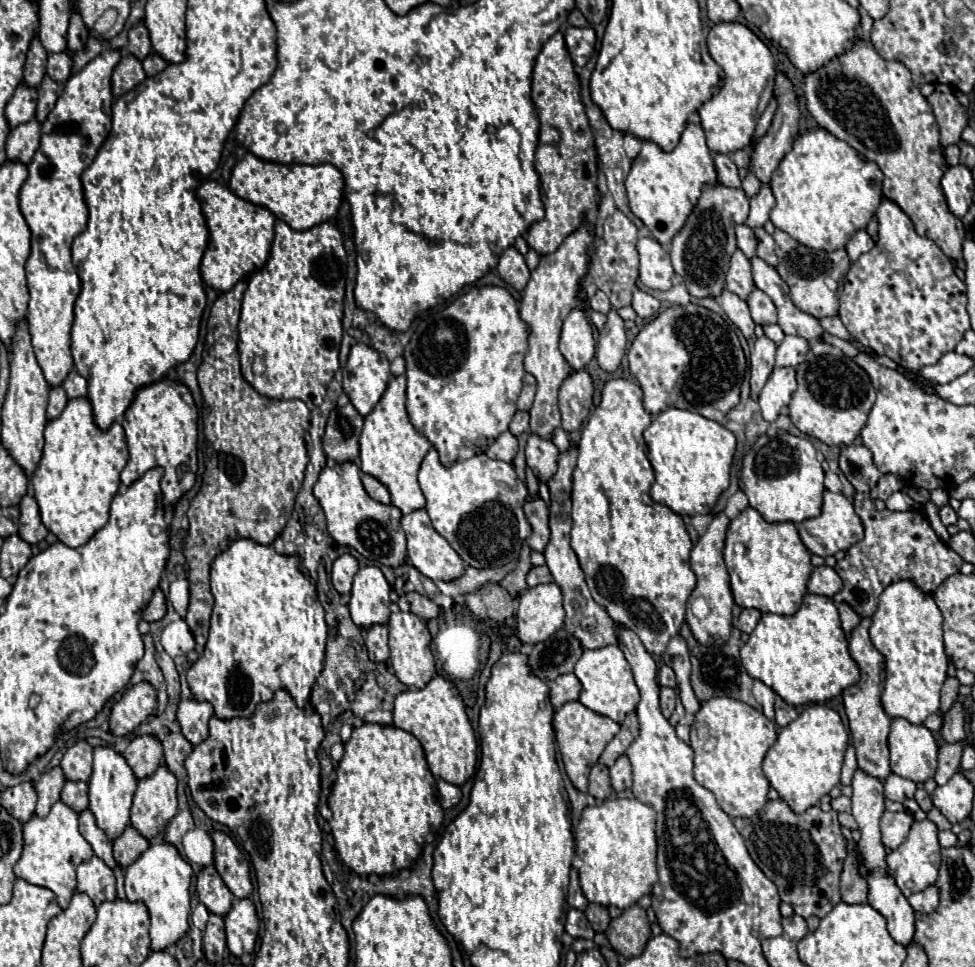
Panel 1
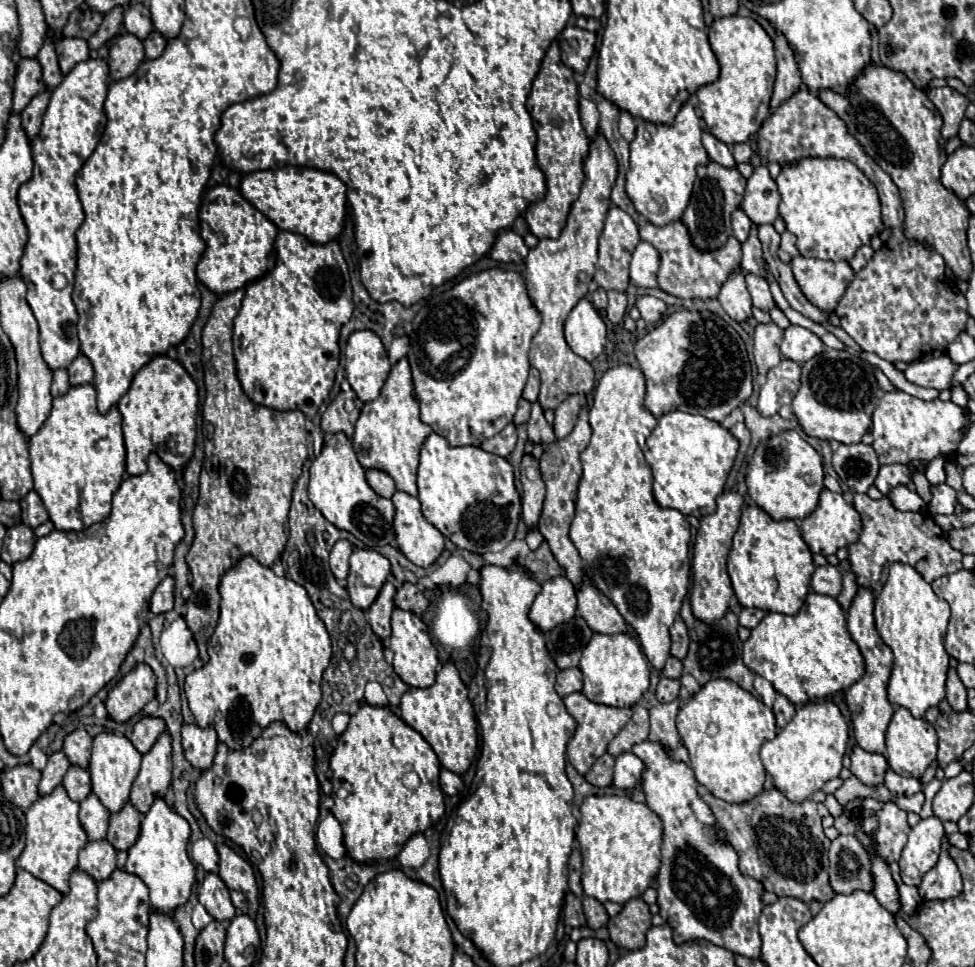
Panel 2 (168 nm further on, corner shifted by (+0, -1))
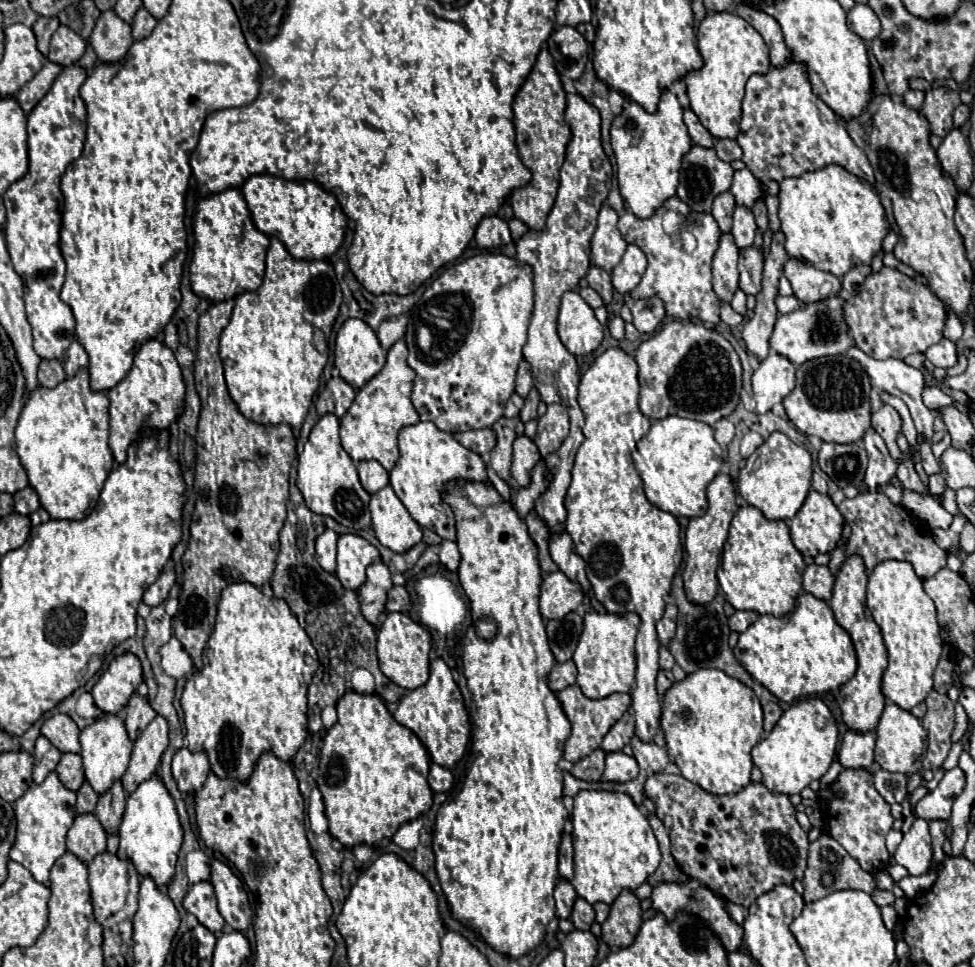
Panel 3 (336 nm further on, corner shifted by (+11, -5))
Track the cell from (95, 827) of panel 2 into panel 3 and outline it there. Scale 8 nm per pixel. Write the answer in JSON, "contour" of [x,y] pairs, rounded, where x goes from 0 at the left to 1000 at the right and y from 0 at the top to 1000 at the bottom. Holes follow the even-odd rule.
{"contour":[[[87,809],[81,817],[79,817],[79,840],[85,842],[85,840],[95,840],[97,831],[99,831],[99,819],[95,819],[93,811]]]}

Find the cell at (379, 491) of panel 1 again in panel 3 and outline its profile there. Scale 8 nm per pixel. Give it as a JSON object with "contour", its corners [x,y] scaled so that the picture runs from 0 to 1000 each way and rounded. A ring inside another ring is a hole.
{"contour":[[[372,476],[366,480],[366,488],[372,505],[383,511],[399,501],[399,488],[387,476]]]}

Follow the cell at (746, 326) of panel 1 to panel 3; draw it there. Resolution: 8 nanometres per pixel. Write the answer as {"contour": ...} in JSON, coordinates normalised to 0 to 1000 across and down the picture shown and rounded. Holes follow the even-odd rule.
{"contour":[[[739,242],[737,256],[731,265],[731,300],[739,310],[750,312],[754,300],[758,298],[758,279],[756,279],[758,256],[752,252],[752,242]]]}

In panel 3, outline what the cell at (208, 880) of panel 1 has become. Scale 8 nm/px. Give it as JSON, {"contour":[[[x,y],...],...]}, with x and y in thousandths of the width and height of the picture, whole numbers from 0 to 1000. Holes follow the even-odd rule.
{"contour":[[[216,912],[196,914],[188,929],[188,939],[196,943],[212,962],[216,962],[218,966],[227,966],[231,951],[223,941],[223,931]]]}

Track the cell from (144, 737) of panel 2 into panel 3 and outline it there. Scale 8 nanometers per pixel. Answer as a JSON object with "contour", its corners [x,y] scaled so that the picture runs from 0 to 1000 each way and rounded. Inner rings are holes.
{"contour":[[[138,716],[130,730],[126,732],[126,743],[128,743],[128,751],[130,751],[130,757],[132,757],[132,763],[134,765],[141,765],[143,759],[149,755],[149,751],[161,740],[161,736],[157,736],[155,732],[155,726],[151,720],[145,720],[143,716]]]}

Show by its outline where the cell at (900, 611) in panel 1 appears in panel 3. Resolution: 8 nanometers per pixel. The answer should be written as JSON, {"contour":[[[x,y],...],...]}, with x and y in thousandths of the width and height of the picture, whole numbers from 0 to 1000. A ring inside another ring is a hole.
{"contour":[[[908,579],[891,592],[889,629],[906,654],[912,674],[912,689],[906,697],[906,718],[926,734],[947,726],[957,711],[957,693],[963,685],[967,662],[963,656],[961,631],[947,610],[947,600],[928,579]]]}

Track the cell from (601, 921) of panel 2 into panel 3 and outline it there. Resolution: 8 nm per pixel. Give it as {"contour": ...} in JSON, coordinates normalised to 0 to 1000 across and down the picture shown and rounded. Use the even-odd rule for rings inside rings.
{"contour":[[[592,929],[590,931],[590,937],[588,937],[586,953],[590,956],[592,962],[604,962],[606,956],[610,953],[610,941],[608,941],[608,937],[602,931]]]}

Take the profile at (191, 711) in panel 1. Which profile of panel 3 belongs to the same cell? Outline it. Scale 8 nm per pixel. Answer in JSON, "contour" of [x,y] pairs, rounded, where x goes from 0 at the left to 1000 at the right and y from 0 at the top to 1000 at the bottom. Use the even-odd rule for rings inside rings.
{"contour":[[[186,774],[177,782],[177,802],[179,802],[186,819],[200,821],[210,811],[214,798],[216,798],[214,786],[208,776],[194,778],[192,774]]]}

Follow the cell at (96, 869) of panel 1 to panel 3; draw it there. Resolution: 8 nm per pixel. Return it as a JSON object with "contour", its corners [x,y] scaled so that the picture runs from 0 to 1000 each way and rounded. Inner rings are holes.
{"contour":[[[95,840],[79,842],[75,854],[69,860],[69,879],[81,885],[87,893],[93,891],[102,881],[108,881],[110,862]]]}

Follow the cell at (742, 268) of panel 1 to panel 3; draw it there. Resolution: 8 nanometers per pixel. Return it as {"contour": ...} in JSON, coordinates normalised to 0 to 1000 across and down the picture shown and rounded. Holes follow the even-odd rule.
{"contour":[[[688,203],[684,207],[684,215],[692,215],[694,219],[705,219],[705,225],[698,236],[713,244],[715,256],[709,263],[705,263],[701,259],[701,250],[696,244],[686,244],[684,240],[680,240],[676,217],[666,225],[653,225],[645,217],[639,223],[635,223],[633,236],[639,242],[639,246],[645,252],[655,254],[664,265],[664,279],[662,279],[655,296],[647,302],[647,308],[649,310],[668,308],[672,304],[682,312],[682,321],[690,329],[696,329],[696,331],[715,329],[719,333],[737,335],[737,310],[729,296],[729,287],[731,287],[729,285],[729,267],[731,267],[733,259],[737,256],[739,238],[727,219],[717,219],[717,221],[707,219],[707,213],[698,207],[694,207],[694,203]]]}

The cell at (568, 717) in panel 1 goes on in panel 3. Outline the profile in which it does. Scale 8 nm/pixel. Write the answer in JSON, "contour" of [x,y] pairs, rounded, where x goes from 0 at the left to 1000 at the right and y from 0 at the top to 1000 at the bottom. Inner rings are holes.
{"contour":[[[590,707],[579,711],[579,714],[575,714],[571,718],[571,722],[577,728],[577,734],[579,734],[584,747],[588,751],[586,761],[579,767],[579,784],[584,788],[592,788],[592,786],[600,784],[602,780],[606,780],[610,774],[614,774],[618,761],[625,757],[625,753],[639,740],[639,736],[647,728],[647,720],[645,718],[629,718],[629,720],[621,720],[616,724],[606,724],[606,722],[598,720],[598,716]]]}

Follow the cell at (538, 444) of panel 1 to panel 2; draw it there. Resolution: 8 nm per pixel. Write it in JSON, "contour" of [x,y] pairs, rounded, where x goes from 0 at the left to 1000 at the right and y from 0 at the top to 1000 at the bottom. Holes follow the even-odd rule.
{"contour":[[[546,418],[546,430],[542,434],[542,455],[550,461],[550,459],[564,459],[566,455],[570,455],[568,445],[562,441],[562,436],[558,434],[556,422],[552,418]]]}

